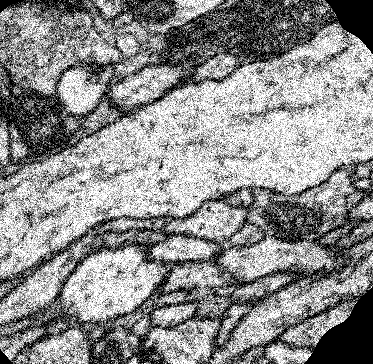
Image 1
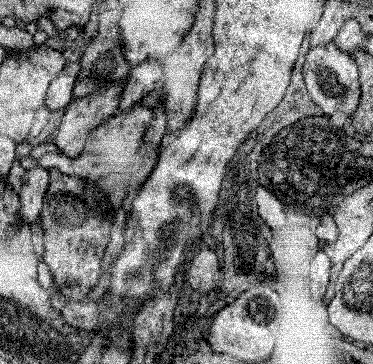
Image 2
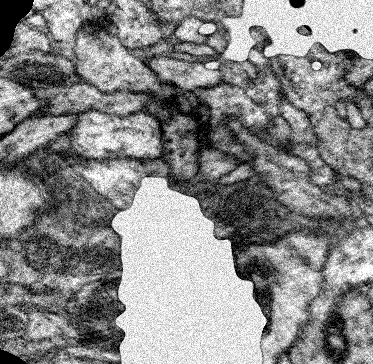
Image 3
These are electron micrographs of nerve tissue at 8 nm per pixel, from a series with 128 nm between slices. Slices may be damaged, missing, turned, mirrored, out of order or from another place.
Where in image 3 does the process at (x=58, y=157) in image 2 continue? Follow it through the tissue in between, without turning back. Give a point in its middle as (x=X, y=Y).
(x=100, y=136)

